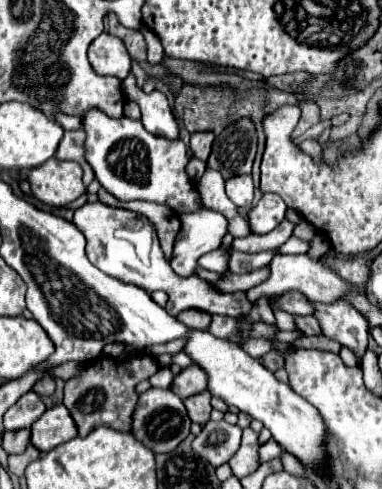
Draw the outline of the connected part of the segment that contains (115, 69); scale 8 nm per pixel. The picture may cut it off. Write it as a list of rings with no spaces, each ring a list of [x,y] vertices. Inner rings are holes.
[[[102,33],[88,47],[88,61],[98,75],[114,75],[124,79],[131,71],[131,58],[122,39]]]

